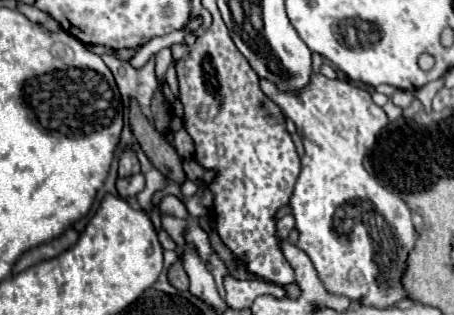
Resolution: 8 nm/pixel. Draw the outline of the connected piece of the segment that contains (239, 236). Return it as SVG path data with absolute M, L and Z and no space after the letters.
M213 16L211 28L201 34L193 48L183 48L183 44L173 46L173 56L177 60L181 102L185 108L185 124L189 136L195 140L195 158L201 166L213 168L217 172L215 182L209 186L215 194L215 218L217 232L221 240L233 250L233 254L245 262L249 272L261 276L267 282L287 286L295 282L293 268L287 264L279 240L275 234L275 212L287 204L291 190L299 176L299 156L295 144L285 128L285 118L279 106L275 106L259 88L259 76L253 72L249 62L239 54L235 42L221 16Z

